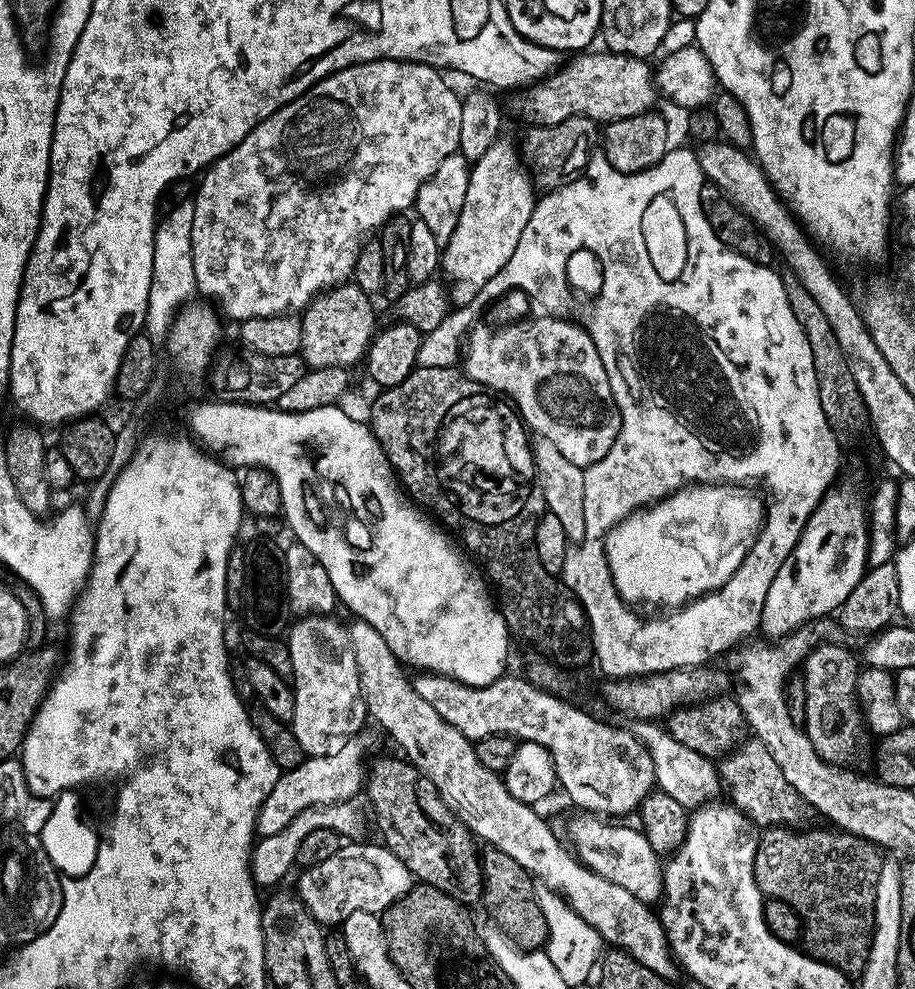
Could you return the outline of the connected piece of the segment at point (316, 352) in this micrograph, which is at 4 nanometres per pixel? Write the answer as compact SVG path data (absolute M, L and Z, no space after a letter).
M355 282L337 284L321 292L299 317L302 326L302 342L298 355L309 369L346 368L351 369L365 359L368 346L377 331L376 312L372 309L373 297L368 296Z

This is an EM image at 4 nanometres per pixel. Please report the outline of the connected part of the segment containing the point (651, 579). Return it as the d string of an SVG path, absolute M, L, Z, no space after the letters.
M696 482L691 486L681 488L678 492L672 493L671 496L664 497L663 500L657 500L655 504L649 504L633 512L621 524L616 525L608 533L608 539L604 541L604 553L608 559L612 581L620 597L632 606L640 606L636 604L672 604L668 606L684 606L691 601L699 600L700 597L708 595L709 592L716 592L726 582L730 582L734 570L738 570L738 566L742 566L746 554L752 548L752 543L760 535L760 530L764 526L764 517L766 515L765 501L761 497L759 500L758 497L748 494L748 491L747 487L734 487L723 482Z

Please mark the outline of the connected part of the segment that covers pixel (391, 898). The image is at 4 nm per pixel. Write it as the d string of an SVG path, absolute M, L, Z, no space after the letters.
M344 842L341 843L339 850L326 862L305 867L304 873L300 876L300 881L294 885L300 901L306 906L306 910L314 917L316 923L321 926L340 926L343 925L346 918L355 912L374 912L382 914L388 909L394 901L405 896L414 883L412 871L383 843L360 844L364 842Z

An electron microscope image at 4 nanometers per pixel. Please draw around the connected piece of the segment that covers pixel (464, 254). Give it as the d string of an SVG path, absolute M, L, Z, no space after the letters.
M506 138L496 140L486 154L471 165L466 202L462 202L458 226L454 226L454 234L450 234L440 254L439 271L442 276L444 272L443 279L450 289L453 305L470 303L474 294L510 262L510 254L514 254L514 246L518 246L518 238L522 238L522 230L526 230L526 222L530 222L537 199L533 177L522 163L517 145L515 148Z

